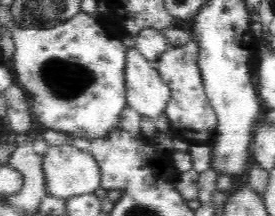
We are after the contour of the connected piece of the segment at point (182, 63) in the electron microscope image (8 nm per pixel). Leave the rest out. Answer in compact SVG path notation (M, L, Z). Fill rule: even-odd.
M191 39L182 46L169 47L154 61L159 75L171 90L170 100L164 113L170 127L179 131L181 139L188 141L207 139L218 127L215 110L203 89L201 72L197 65L198 55L198 43Z

